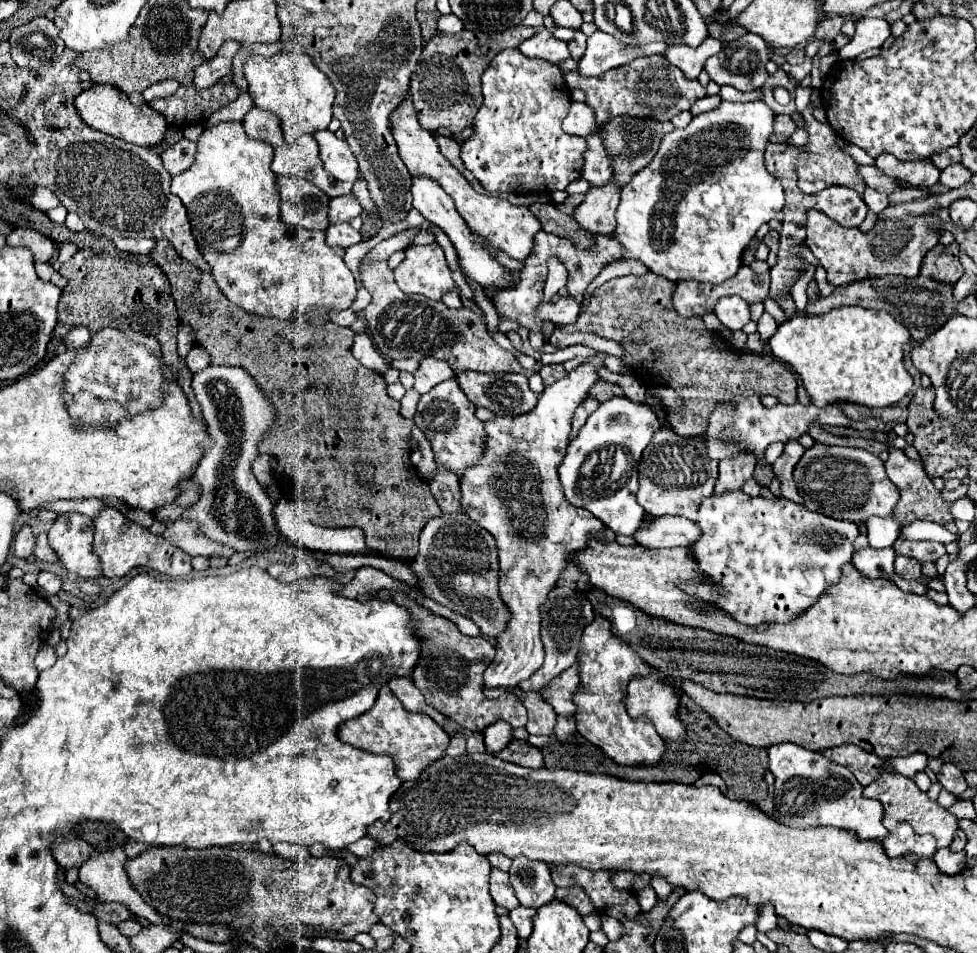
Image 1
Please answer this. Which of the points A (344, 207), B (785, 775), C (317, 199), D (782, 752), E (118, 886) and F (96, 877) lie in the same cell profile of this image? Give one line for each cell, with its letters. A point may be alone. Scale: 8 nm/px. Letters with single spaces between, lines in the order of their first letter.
A
B D
C
E F

